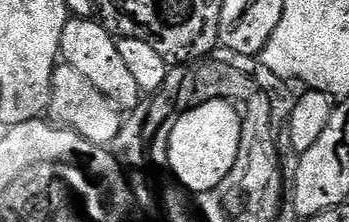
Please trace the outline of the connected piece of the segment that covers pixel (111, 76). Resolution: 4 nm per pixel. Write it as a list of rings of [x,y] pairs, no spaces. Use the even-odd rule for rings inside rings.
[[[69,19],[63,30],[60,59],[75,66],[75,70],[79,70],[79,74],[84,74],[87,82],[95,86],[95,90],[103,93],[118,108],[128,110],[140,106],[143,94],[135,83],[135,77],[127,71],[127,65],[123,63],[123,54],[119,54],[114,33],[96,19]]]

